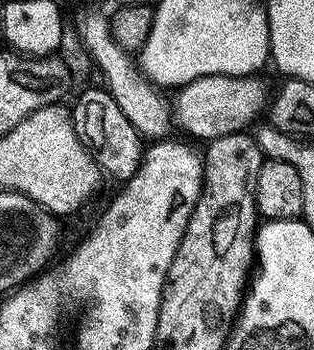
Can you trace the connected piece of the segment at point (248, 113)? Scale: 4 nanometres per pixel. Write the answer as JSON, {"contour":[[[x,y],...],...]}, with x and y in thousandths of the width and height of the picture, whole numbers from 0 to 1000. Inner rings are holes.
{"contour":[[[656,214],[557,257],[561,280],[545,280],[541,309],[554,346],[602,380],[602,394],[637,409],[694,397],[707,386],[787,371],[818,343],[828,320],[844,320],[860,289],[860,254],[828,234],[825,217],[736,220],[732,214]],[[611,389],[611,391],[608,391]],[[637,400],[637,403],[634,403]]]}

